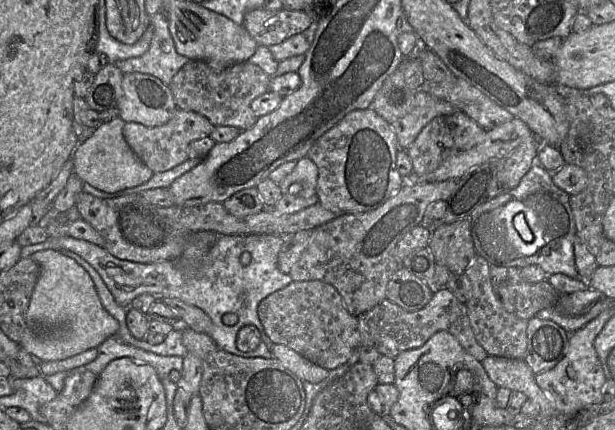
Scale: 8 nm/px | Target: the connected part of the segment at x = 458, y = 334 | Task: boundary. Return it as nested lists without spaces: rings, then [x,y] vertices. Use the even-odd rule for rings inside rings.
[[[446,287],[439,289],[434,293],[430,302],[418,311],[406,311],[386,298],[372,309],[360,314],[357,317],[357,320],[361,337],[361,346],[374,348],[381,355],[385,355],[393,359],[404,351],[422,347],[435,333],[439,331],[445,331],[452,334],[458,340],[463,349],[478,361],[482,362],[488,356],[488,353],[475,338],[469,321],[466,304],[461,303]]]

